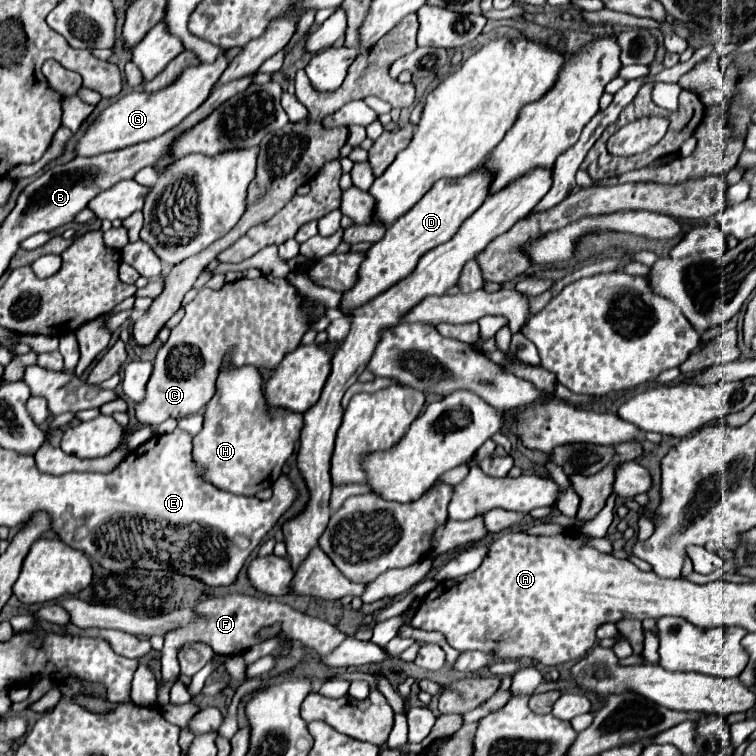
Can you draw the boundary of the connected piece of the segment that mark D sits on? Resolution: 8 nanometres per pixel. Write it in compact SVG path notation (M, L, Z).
M478 168L464 180L440 180L440 184L436 184L436 188L428 192L428 196L422 196L420 204L416 204L416 208L412 208L408 216L400 218L396 224L392 224L392 228L386 228L384 238L372 244L372 248L366 252L366 260L358 270L356 284L342 294L340 312L350 318L352 310L364 306L390 286L406 278L416 268L420 256L450 240L458 232L460 224L486 200L486 196L488 176L484 176L484 168Z

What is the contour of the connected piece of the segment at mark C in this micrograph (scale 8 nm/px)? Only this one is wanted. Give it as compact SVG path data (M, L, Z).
M262 276L256 280L240 278L236 282L224 284L222 290L214 292L210 288L202 288L198 296L186 306L186 314L178 326L172 328L168 342L158 350L154 360L152 376L146 384L144 400L136 402L134 416L138 424L160 426L168 418L184 418L200 412L216 392L216 376L222 366L222 358L228 350L234 350L232 362L236 366L252 364L256 368L276 368L284 360L286 354L300 346L304 332L308 330L308 318L300 310L300 296L288 278Z

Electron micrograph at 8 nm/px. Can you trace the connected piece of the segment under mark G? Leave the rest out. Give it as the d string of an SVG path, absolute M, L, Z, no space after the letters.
M220 56L220 60L212 64L200 64L200 68L188 68L176 80L176 84L170 84L164 88L164 92L156 94L146 94L146 92L130 92L122 96L118 102L110 104L100 116L88 126L84 136L76 144L76 154L78 156L96 156L102 152L112 152L116 148L126 148L144 140L152 140L156 136L162 136L170 128L178 126L190 112L194 112L208 96L220 74L226 70L228 60Z

